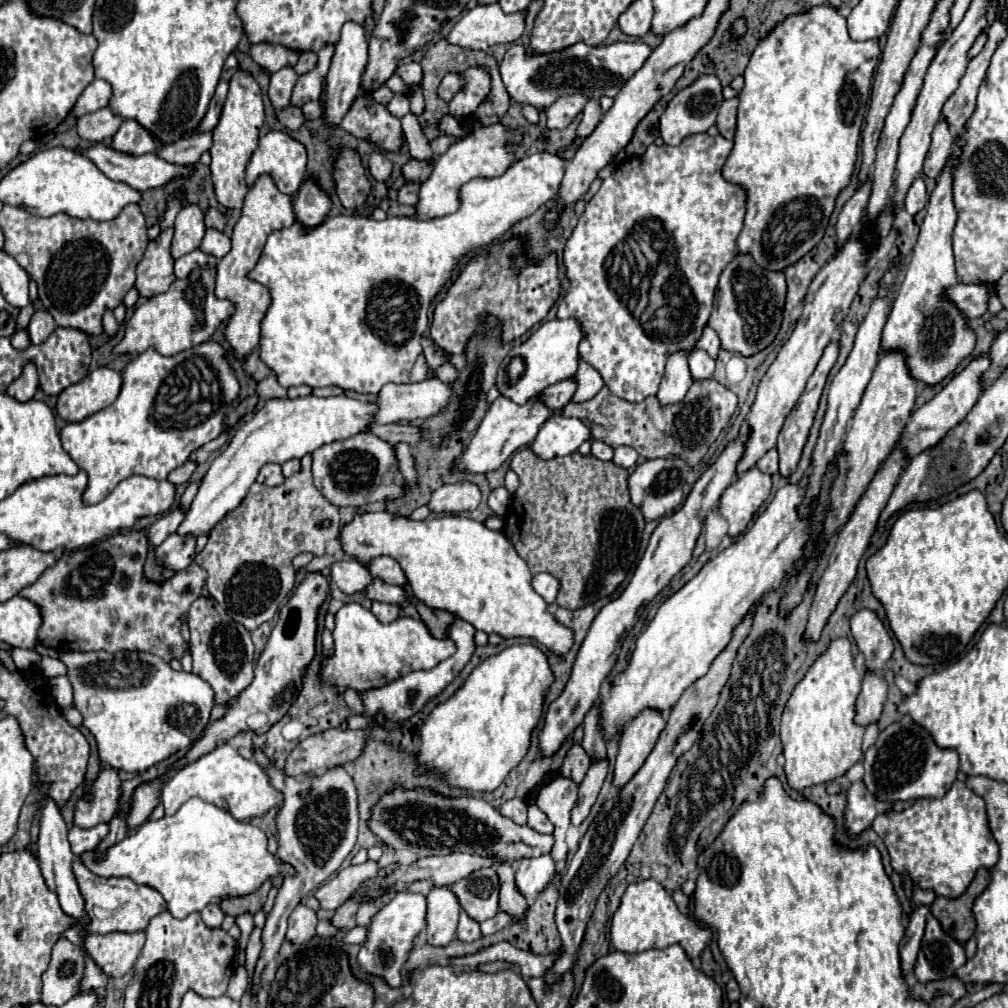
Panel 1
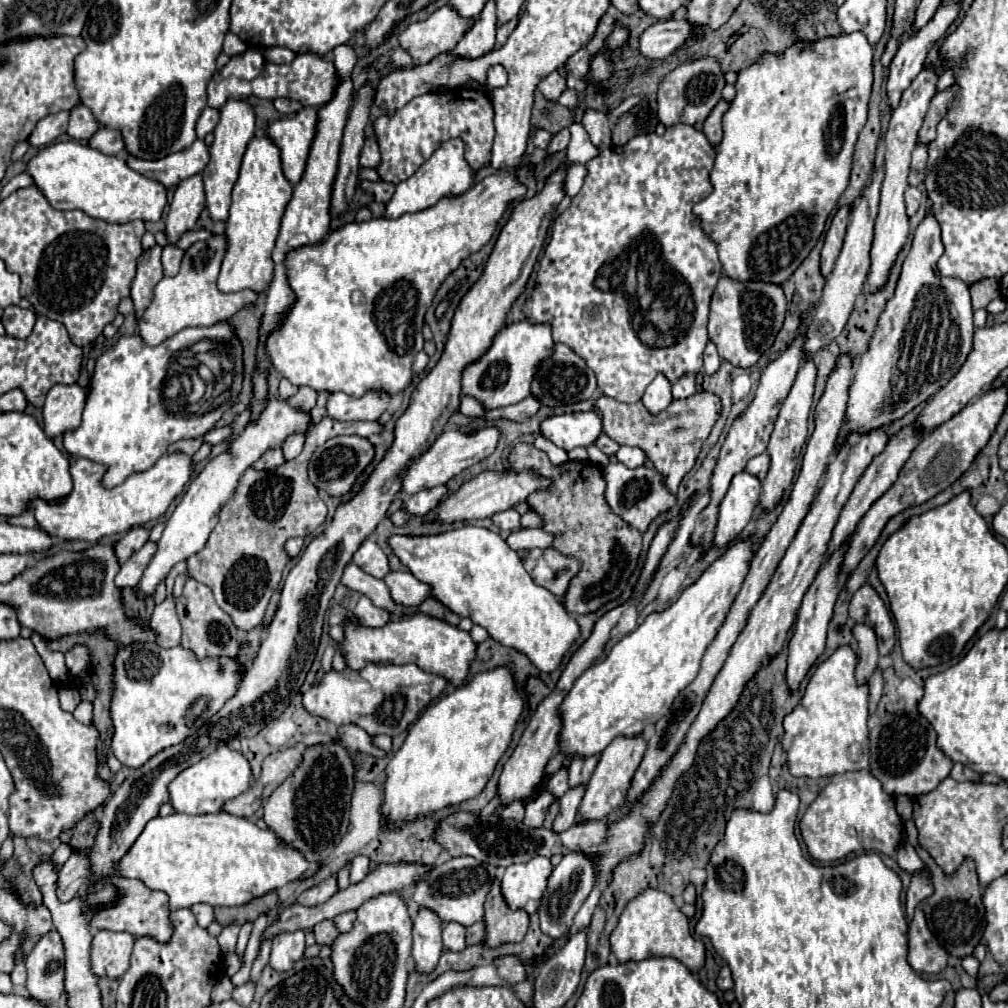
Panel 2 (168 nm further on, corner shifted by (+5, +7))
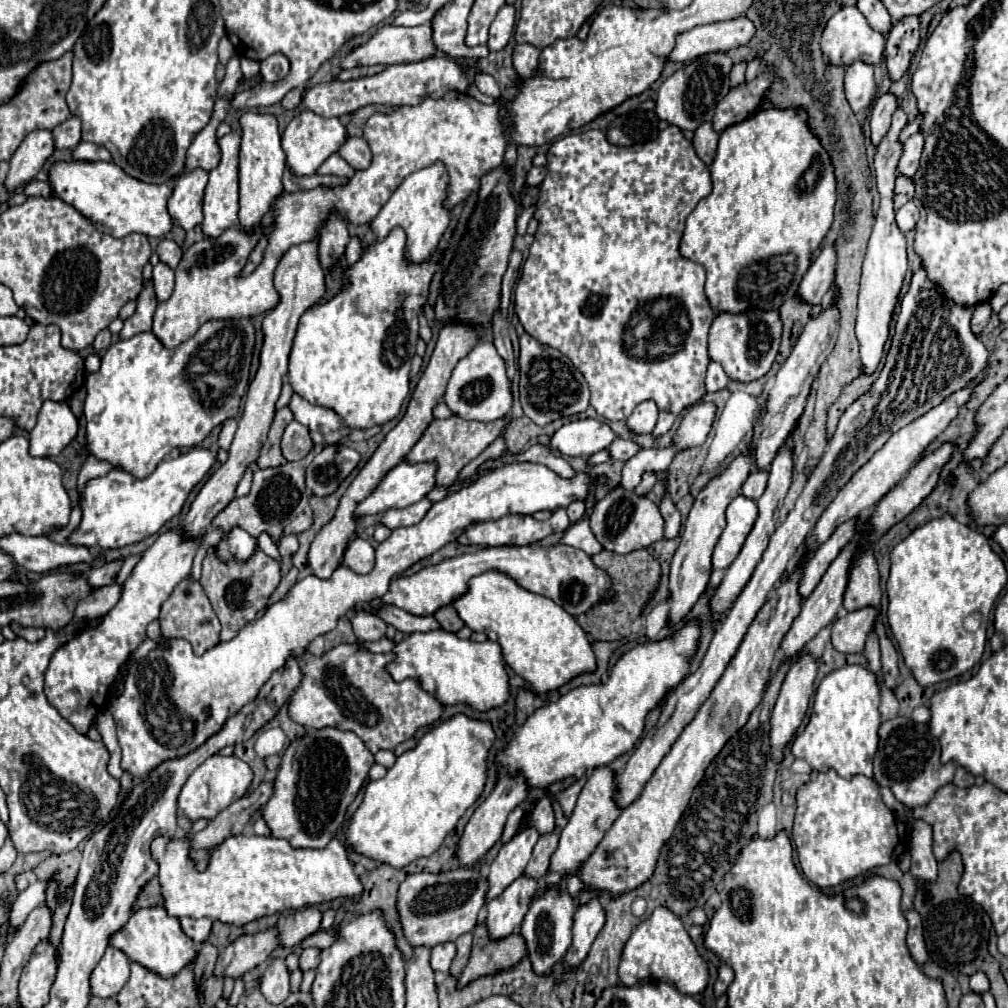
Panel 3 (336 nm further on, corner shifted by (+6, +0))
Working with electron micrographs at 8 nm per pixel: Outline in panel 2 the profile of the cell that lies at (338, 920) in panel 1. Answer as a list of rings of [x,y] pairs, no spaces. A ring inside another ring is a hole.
[[[323,920],[323,922],[315,924],[313,932],[315,932],[315,940],[317,940],[319,944],[331,944],[331,942],[341,934],[341,932],[335,928],[335,922],[333,922],[333,920]]]

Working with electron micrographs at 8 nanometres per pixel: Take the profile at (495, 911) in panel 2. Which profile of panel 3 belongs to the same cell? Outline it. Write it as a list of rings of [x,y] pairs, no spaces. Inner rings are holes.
[[[478,925],[474,931],[472,941],[472,953],[470,959],[458,977],[458,987],[466,987],[478,977],[494,975],[498,971],[506,971],[514,967],[514,963],[520,963],[526,955],[526,945],[522,935],[510,935],[500,941],[490,941],[486,925]]]

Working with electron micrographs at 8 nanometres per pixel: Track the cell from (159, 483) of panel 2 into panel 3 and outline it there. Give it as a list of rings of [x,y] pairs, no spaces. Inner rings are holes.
[[[194,447],[178,457],[166,457],[146,479],[136,479],[128,471],[112,469],[108,475],[90,479],[82,495],[82,523],[72,533],[70,541],[84,547],[114,549],[130,543],[138,543],[158,533],[172,517],[176,517],[190,491],[204,479],[210,467],[216,463],[216,451]]]

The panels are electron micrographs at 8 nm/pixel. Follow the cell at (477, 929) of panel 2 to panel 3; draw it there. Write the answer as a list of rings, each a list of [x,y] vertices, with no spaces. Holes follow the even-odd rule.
[[[466,933],[466,935],[458,937],[454,943],[456,943],[456,957],[454,957],[454,961],[452,961],[452,967],[450,967],[448,975],[452,975],[452,977],[458,977],[458,975],[462,973],[462,969],[464,969],[466,961],[468,961],[468,957],[470,957],[472,933]]]

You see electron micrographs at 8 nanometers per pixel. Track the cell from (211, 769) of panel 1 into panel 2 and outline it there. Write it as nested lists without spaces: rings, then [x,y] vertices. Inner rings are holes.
[[[229,746],[217,748],[213,754],[205,756],[197,764],[185,768],[169,786],[169,800],[175,812],[185,812],[185,814],[205,814],[205,812],[219,812],[227,800],[237,798],[239,794],[247,792],[251,786],[251,766],[247,758],[231,750]]]

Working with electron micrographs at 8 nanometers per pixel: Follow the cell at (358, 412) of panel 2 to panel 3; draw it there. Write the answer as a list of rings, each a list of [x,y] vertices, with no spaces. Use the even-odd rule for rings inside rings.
[[[296,393],[292,395],[288,407],[290,407],[294,419],[298,423],[310,427],[310,431],[332,433],[332,431],[340,431],[342,429],[342,421],[332,409],[310,405],[306,399],[300,399],[300,395],[296,395]]]

